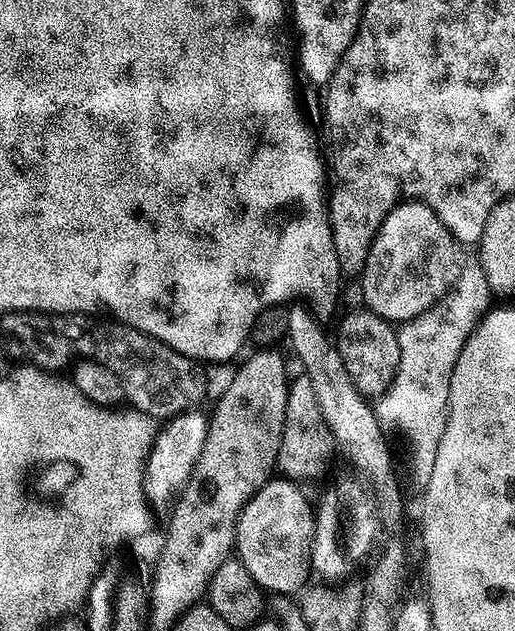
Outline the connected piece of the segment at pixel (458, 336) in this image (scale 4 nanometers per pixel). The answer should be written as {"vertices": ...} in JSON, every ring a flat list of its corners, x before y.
{"vertices":[[478,261,466,263,456,284,439,302,429,307,421,315,402,323,397,330,397,344,401,348,401,360,397,364,395,378,391,387,374,403,373,409,379,416,380,423,388,427,397,426,411,441,411,450,415,453,415,474,419,482,426,484,433,472,433,460,437,460,437,444,445,432,447,423,447,401,449,400,449,380,453,376,453,368,457,364,457,356,461,356,461,348,467,338,475,330,475,323,492,309,493,291]]}

